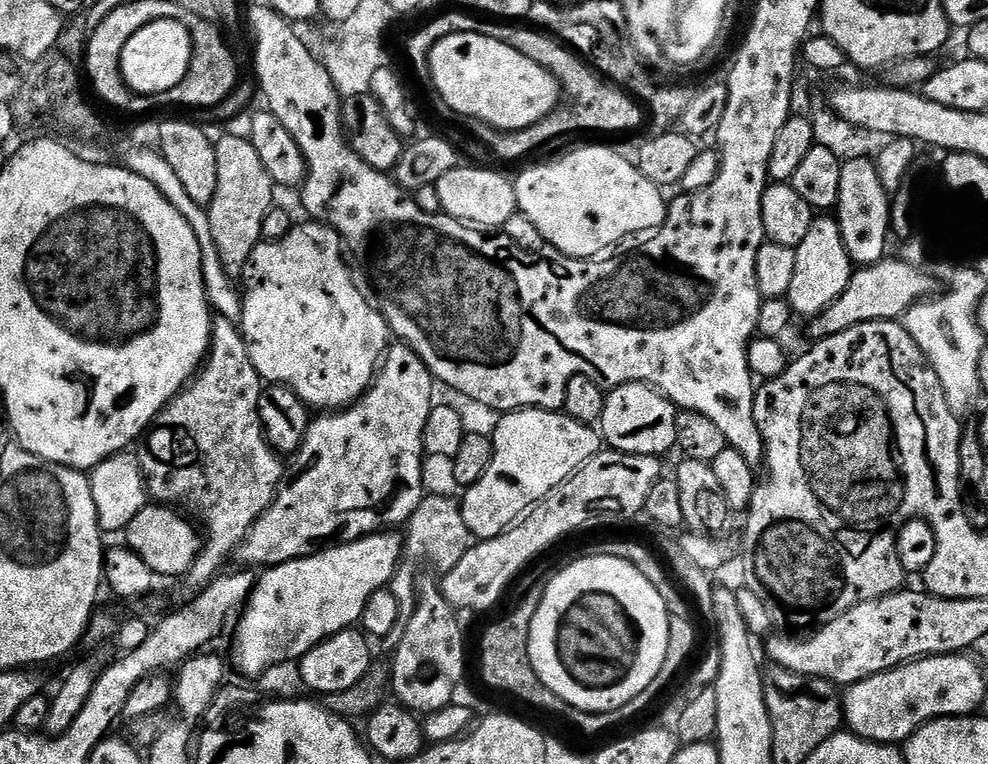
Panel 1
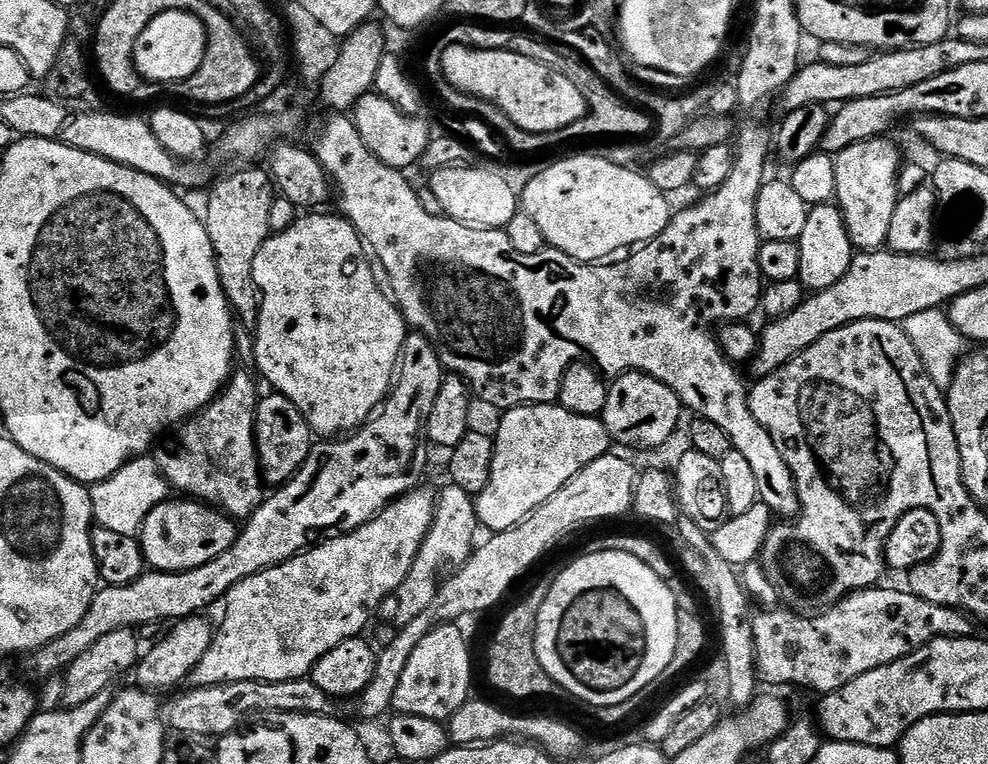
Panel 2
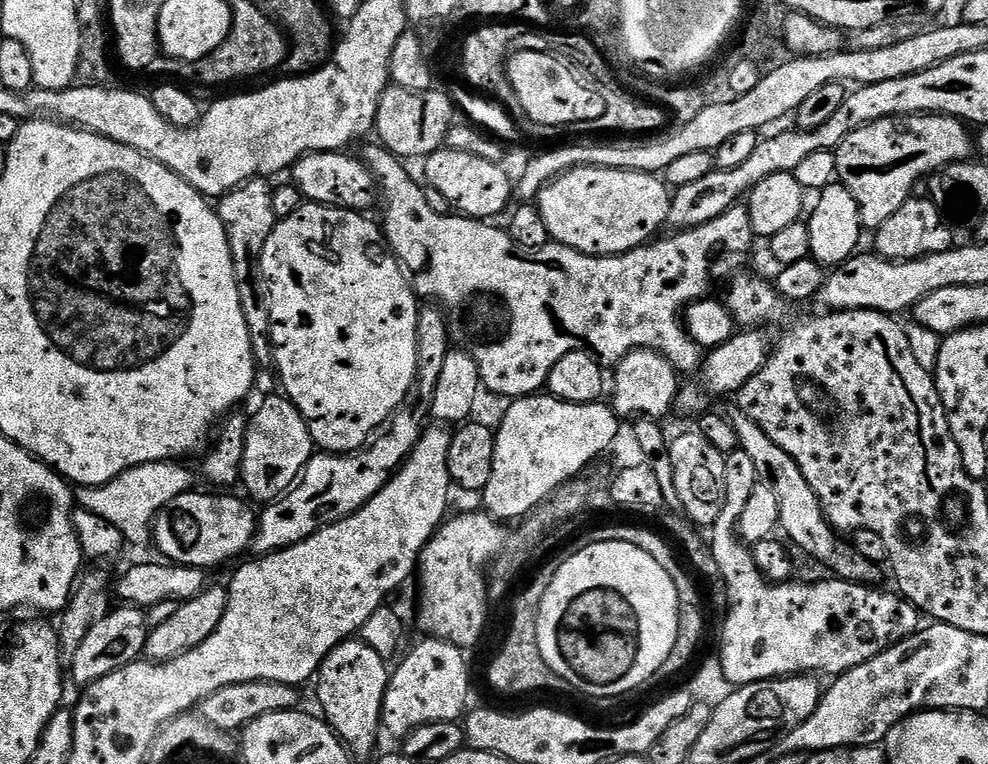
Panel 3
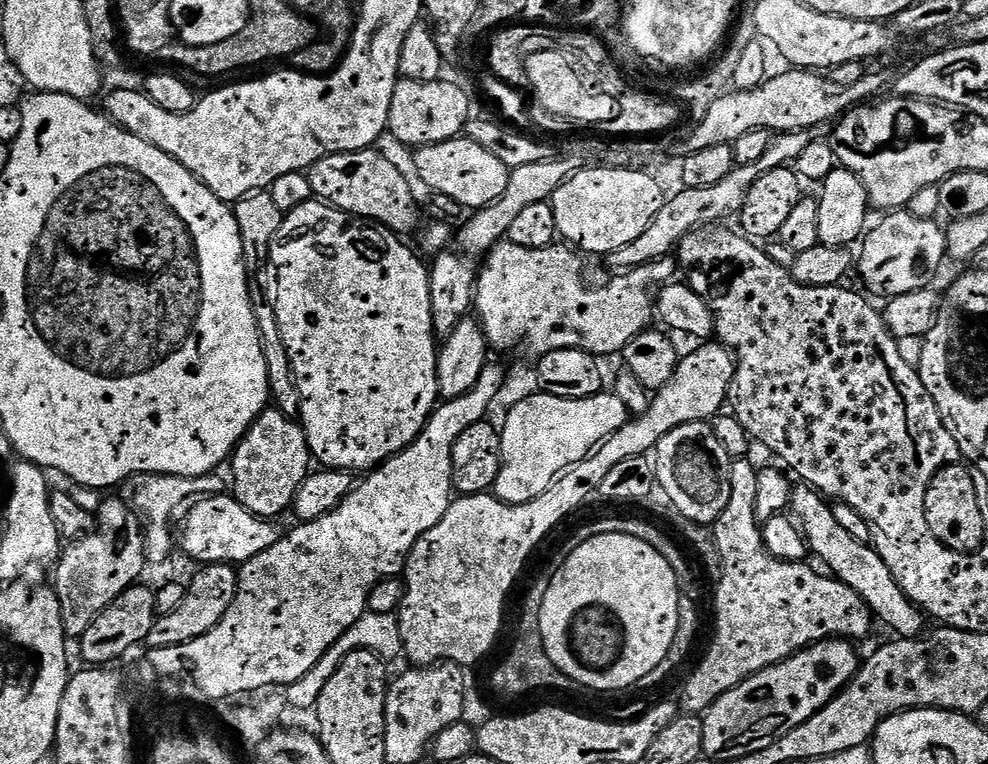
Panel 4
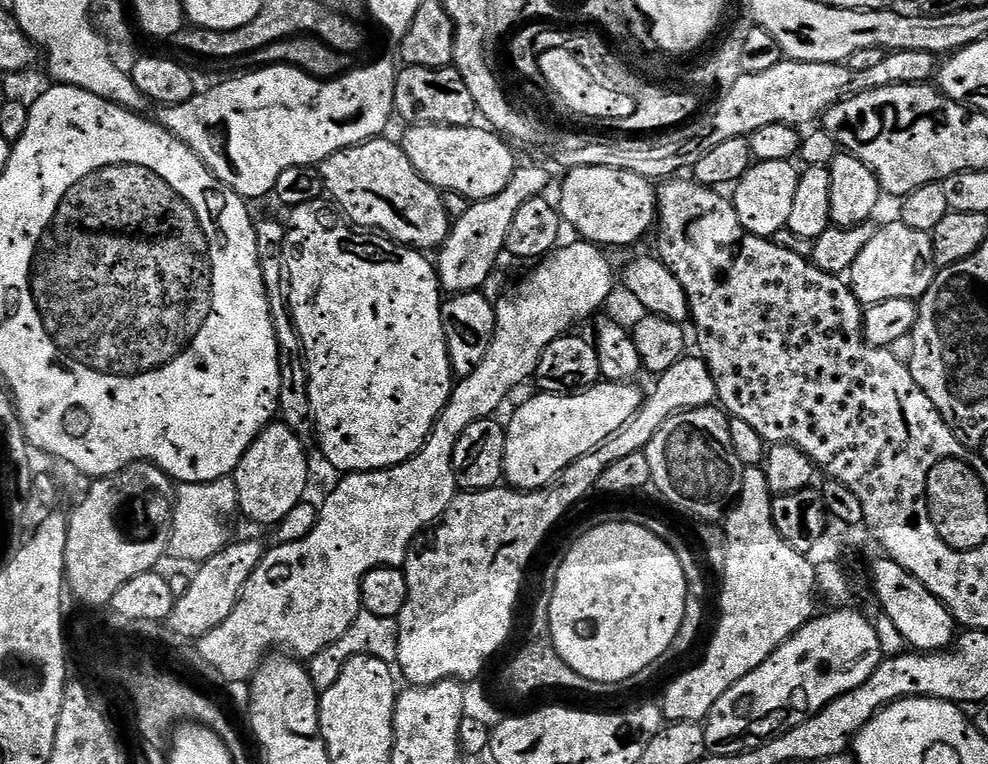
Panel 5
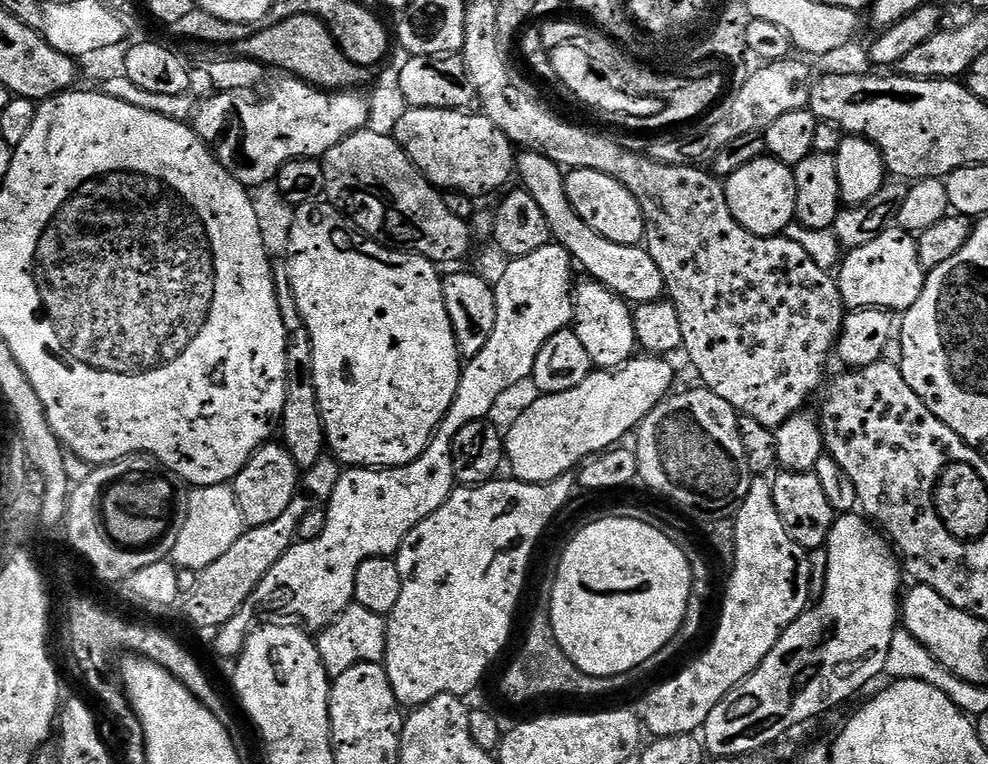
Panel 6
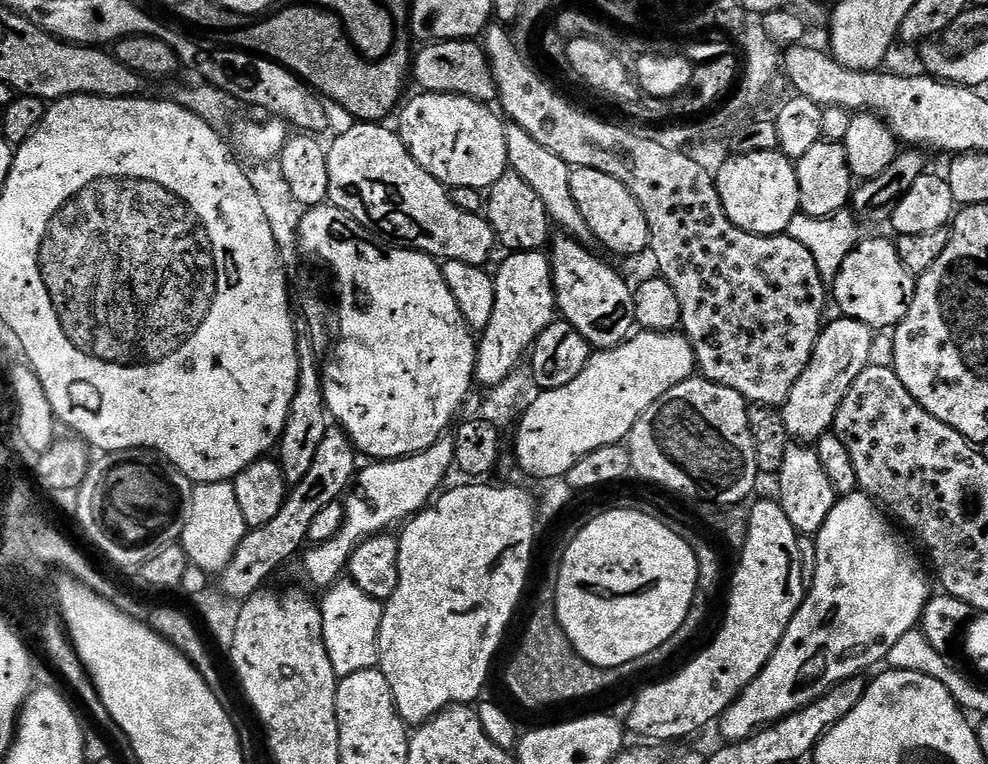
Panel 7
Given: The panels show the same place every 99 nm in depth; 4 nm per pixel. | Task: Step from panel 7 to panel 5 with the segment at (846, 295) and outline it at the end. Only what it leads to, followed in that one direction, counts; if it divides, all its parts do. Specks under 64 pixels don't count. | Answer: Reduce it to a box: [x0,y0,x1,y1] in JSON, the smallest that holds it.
[850,222,937,306]

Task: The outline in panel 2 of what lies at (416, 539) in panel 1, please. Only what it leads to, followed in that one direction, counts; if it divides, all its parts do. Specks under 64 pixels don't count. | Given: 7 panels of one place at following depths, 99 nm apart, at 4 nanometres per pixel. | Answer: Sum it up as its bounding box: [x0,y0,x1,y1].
[394,482,480,629]

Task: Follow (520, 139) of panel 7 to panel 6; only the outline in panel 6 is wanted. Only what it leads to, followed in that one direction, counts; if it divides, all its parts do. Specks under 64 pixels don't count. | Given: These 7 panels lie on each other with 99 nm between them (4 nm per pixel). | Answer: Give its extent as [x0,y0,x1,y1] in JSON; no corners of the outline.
[518,151,665,306]

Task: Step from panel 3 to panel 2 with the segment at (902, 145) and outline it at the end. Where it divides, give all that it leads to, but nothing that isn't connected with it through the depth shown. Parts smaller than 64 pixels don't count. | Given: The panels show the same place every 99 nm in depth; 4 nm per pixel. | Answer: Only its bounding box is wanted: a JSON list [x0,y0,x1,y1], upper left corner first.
[834,136,902,250]

